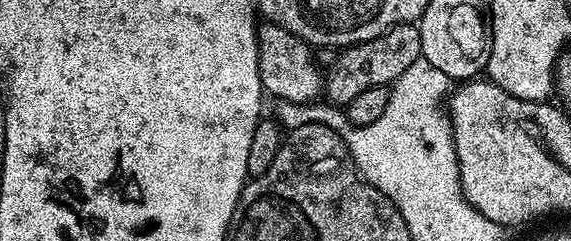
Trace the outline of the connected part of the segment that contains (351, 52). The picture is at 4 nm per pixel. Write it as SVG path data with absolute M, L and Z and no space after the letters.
M399 23L370 41L343 48L324 75L323 94L327 102L346 105L366 89L388 87L395 83L398 77L402 77L402 73L406 73L406 69L410 69L410 65L414 65L414 61L421 59L422 37L419 31L416 23Z

